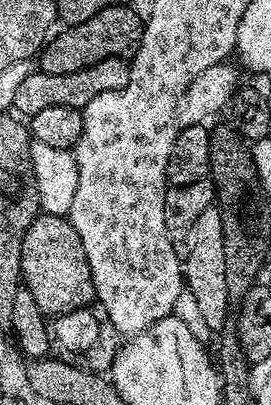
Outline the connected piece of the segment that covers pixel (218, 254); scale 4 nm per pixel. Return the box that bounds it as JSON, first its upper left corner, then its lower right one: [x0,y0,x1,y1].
[182,206,230,333]

